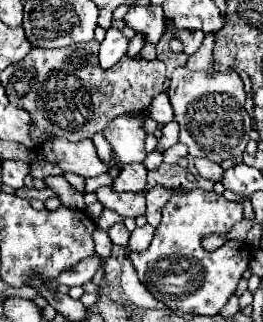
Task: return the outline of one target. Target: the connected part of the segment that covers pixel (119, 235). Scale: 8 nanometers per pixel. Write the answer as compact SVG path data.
M115 223L115 225L113 225L107 233L109 233L109 237L111 237L111 241L113 241L113 243L127 247L127 241L129 241L129 231L125 229L125 225L123 225L123 223Z

